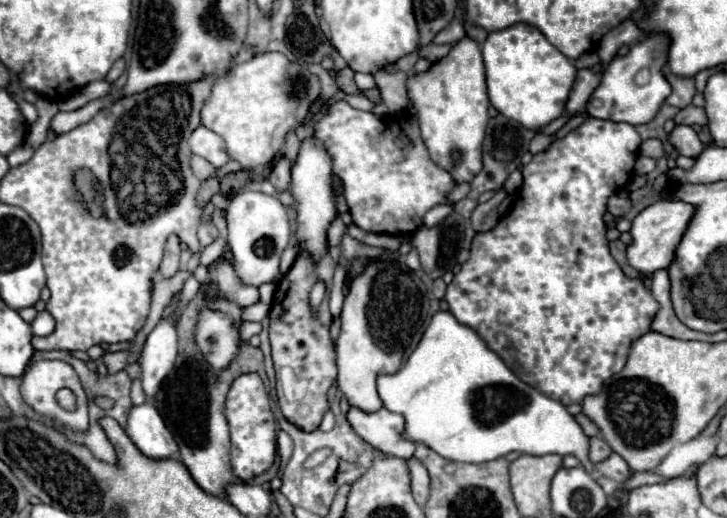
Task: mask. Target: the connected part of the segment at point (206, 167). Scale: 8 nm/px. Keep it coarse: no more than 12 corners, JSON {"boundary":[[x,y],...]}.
{"boundary":[[190,157],[190,167],[200,181],[216,171],[206,159]]}

